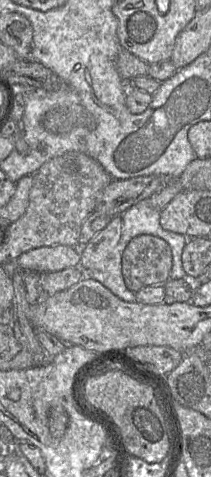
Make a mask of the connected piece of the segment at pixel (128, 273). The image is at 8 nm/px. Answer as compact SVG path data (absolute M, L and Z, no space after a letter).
M138 235L123 251L122 276L126 287L135 293L145 286L167 282L171 267L171 248L157 236Z

